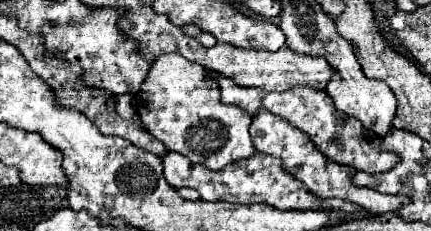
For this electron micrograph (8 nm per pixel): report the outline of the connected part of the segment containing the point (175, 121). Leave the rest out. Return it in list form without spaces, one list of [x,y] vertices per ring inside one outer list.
[[[177,53],[157,57],[135,97],[135,107],[147,131],[169,151],[177,151],[211,171],[221,171],[235,161],[255,155],[249,135],[253,117],[235,105],[223,105],[217,87],[201,85],[199,79],[203,79],[203,75],[205,69],[199,63],[191,63]]]

